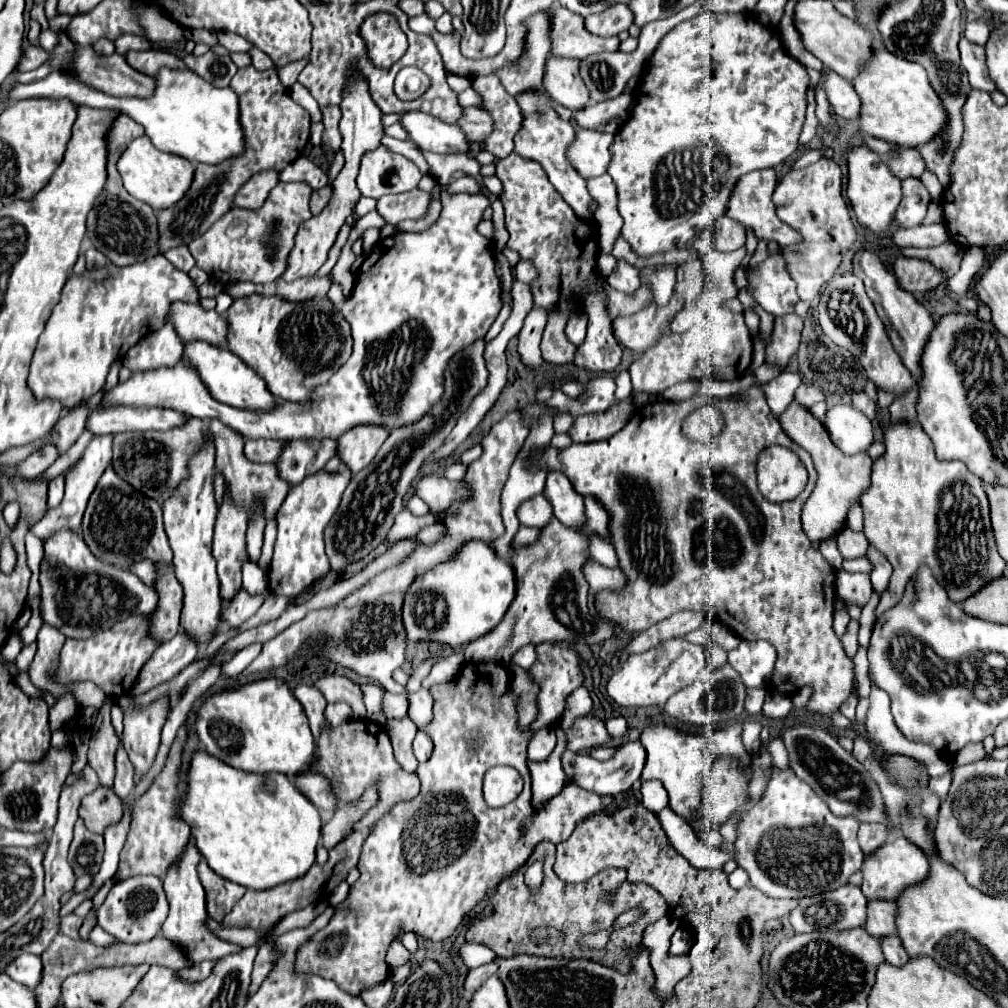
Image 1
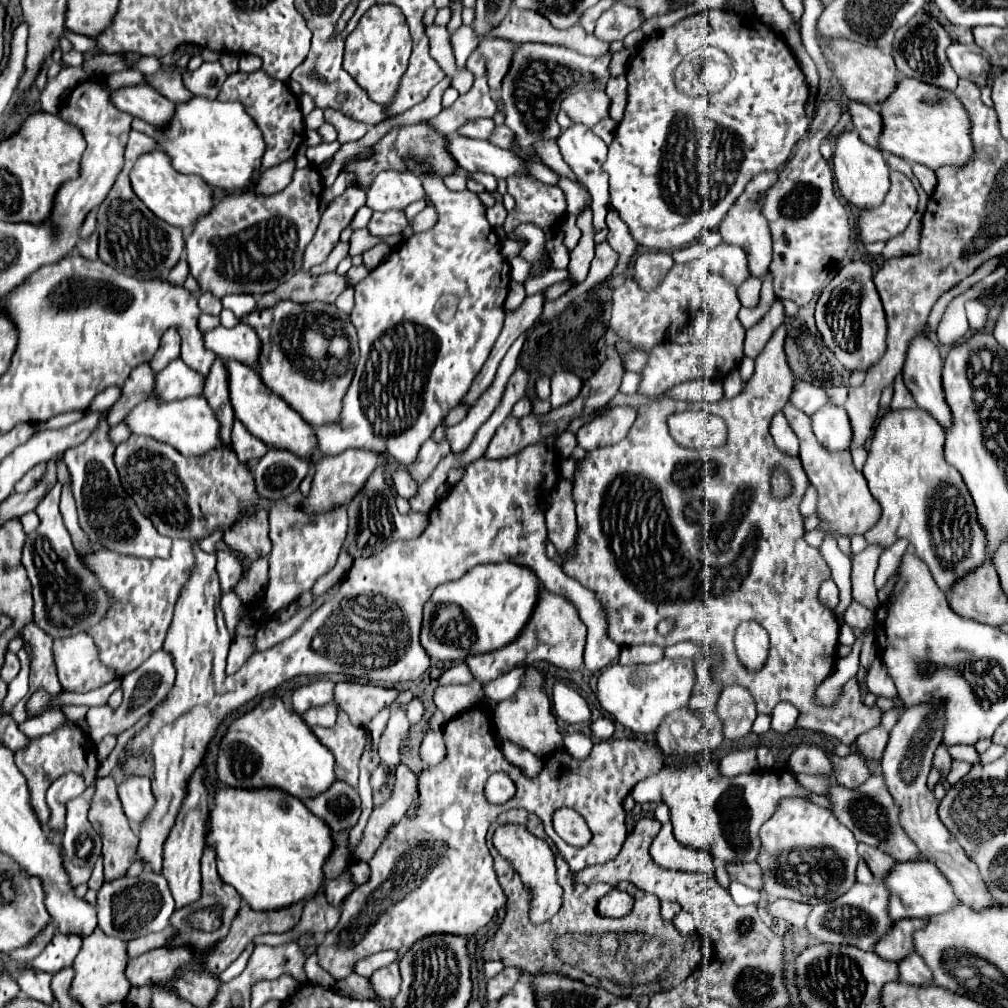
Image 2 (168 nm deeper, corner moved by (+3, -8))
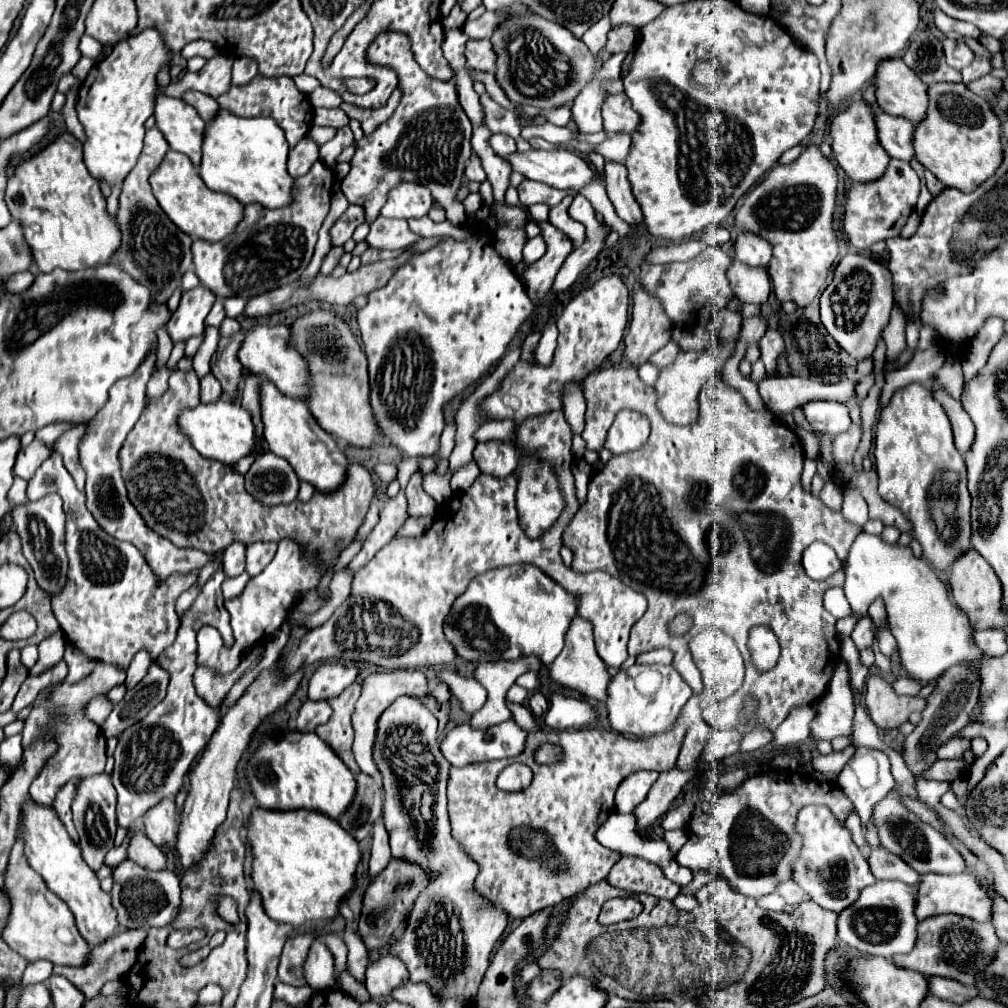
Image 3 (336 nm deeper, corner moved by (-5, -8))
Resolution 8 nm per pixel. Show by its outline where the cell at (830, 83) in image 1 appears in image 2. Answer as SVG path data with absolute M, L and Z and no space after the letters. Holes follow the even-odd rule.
M855 102L849 106L855 130L859 132L861 140L867 142L873 148L879 148L879 138L883 134L883 120L881 112L875 106L867 106L861 102Z

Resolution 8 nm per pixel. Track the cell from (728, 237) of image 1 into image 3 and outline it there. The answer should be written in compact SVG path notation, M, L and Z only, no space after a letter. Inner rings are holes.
M733 260L733 266L727 270L731 290L741 302L763 304L771 292L771 280L763 266L745 266L743 262Z

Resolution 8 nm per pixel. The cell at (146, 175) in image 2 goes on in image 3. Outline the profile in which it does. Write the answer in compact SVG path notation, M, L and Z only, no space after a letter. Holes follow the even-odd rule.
M169 150L163 162L159 164L159 168L151 174L149 184L163 212L177 224L179 230L183 230L189 236L217 242L227 234L231 234L243 218L241 202L237 202L235 198L229 198L229 194L217 194L209 190L201 182L193 162L189 162L189 158L181 152Z

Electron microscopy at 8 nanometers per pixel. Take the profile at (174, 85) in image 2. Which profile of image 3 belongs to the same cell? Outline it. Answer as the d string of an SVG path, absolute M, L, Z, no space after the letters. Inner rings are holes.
M187 90L181 98L183 98L187 104L191 104L191 106L199 112L199 116L201 116L205 122L213 120L215 112L219 110L219 104L217 104L211 96L201 94L201 92L191 92L191 90Z

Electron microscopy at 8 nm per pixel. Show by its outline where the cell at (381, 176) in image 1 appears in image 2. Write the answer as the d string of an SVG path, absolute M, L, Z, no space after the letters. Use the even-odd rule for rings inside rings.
M381 172L367 190L367 206L375 212L405 210L411 202L425 198L421 178L413 172Z

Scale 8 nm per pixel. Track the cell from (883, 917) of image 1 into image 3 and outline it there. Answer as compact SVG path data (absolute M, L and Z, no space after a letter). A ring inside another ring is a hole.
M957 914L931 916L919 922L917 934L919 934L917 946L913 946L909 954L895 954L893 962L901 968L917 970L925 976L931 976L931 974L947 976L963 984L973 984L973 976L985 970L985 966L993 960L997 944L999 944L999 938L995 936L995 930L989 922L981 924Z

